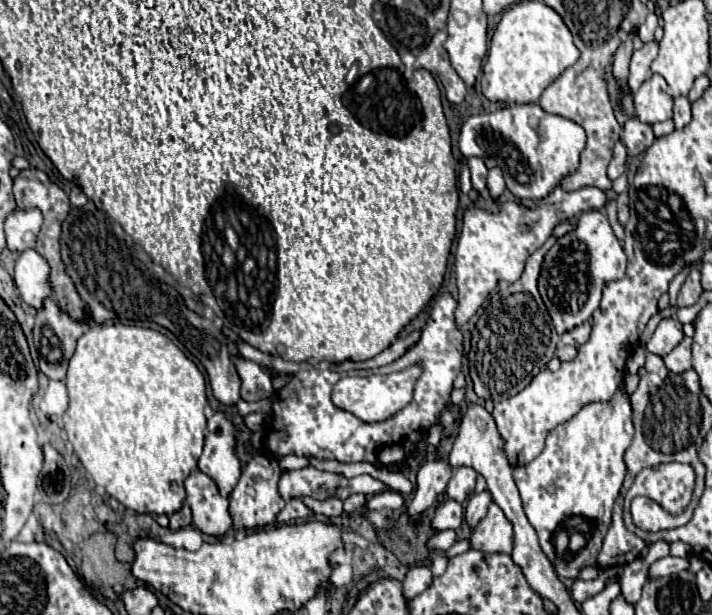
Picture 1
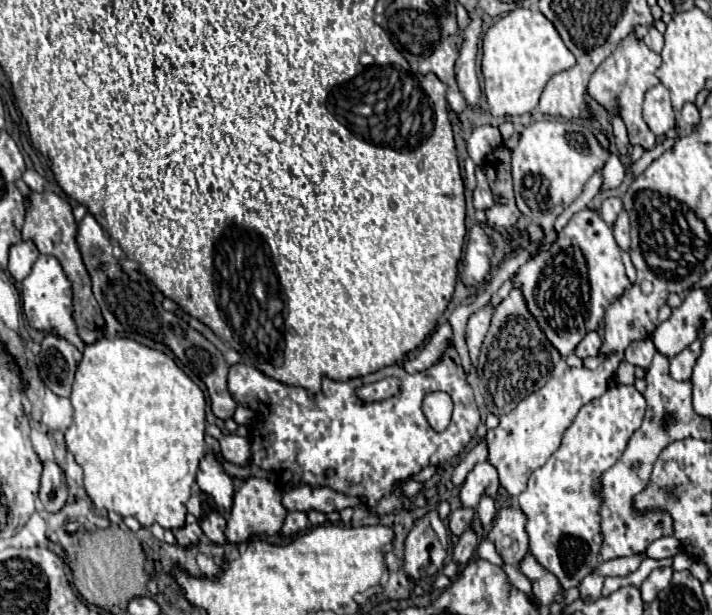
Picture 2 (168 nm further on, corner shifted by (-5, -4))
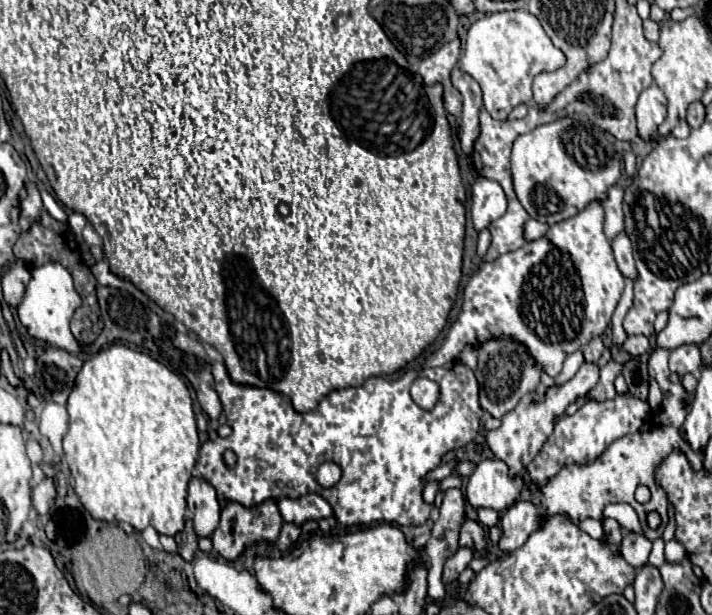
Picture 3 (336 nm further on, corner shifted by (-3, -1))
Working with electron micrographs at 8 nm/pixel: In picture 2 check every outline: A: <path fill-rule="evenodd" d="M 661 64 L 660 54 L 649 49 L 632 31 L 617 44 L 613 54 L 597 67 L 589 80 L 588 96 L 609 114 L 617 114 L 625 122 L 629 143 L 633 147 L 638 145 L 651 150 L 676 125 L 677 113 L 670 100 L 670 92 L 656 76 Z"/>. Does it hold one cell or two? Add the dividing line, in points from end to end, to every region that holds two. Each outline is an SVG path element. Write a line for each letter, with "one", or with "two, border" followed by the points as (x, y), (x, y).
A: two, border (659, 84), (654, 85), (644, 94), (641, 105), (642, 119), (658, 140)

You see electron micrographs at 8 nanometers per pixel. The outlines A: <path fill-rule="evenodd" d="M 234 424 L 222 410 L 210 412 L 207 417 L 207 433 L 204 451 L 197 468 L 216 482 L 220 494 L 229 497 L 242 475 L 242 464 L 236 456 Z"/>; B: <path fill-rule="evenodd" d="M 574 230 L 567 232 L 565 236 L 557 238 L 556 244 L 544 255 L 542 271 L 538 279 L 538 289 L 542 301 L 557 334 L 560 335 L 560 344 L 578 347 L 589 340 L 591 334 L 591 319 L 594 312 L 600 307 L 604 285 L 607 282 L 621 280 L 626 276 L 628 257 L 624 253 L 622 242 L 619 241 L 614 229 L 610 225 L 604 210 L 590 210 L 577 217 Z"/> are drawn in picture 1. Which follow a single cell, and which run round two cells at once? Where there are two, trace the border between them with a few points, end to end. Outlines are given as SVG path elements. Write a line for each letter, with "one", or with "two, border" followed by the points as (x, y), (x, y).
A: one
B: two, border (589, 322), (587, 320), (583, 321), (560, 335)

